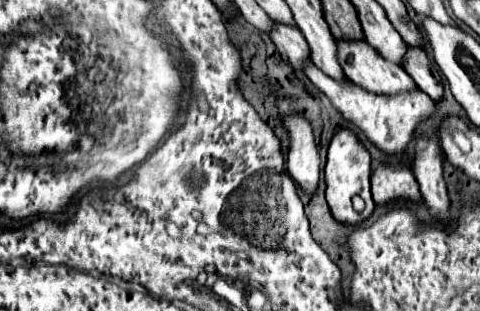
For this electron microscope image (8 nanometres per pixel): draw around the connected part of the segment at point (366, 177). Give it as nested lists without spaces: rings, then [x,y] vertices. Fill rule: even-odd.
[[[342,128],[340,132],[334,134],[334,138],[328,146],[328,160],[326,160],[324,176],[326,176],[326,200],[328,200],[328,206],[338,222],[358,224],[372,214],[374,200],[370,194],[370,154],[368,154],[366,146],[358,140],[358,136],[350,128]],[[352,196],[364,198],[366,208],[362,212],[354,210]]]

